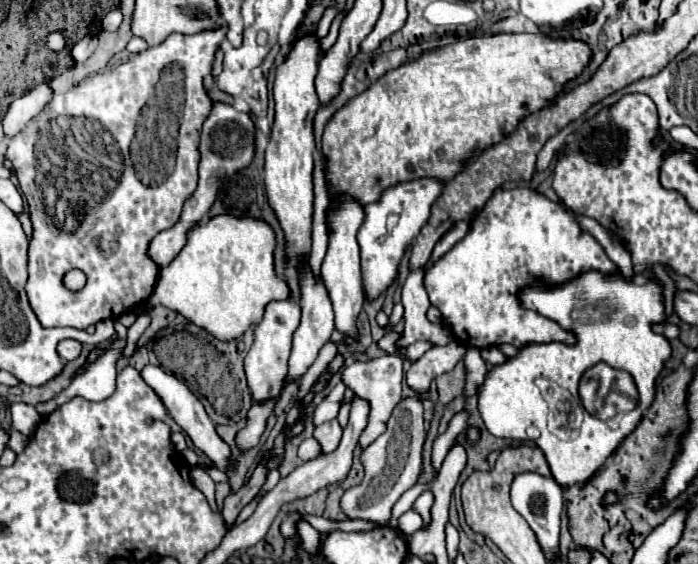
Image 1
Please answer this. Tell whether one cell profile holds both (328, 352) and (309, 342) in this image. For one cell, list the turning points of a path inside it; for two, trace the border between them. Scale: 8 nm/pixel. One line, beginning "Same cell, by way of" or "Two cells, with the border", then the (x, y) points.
Two cells, with the border (298, 382), (301, 381), (308, 368), (317, 360), (324, 344), (330, 340)

